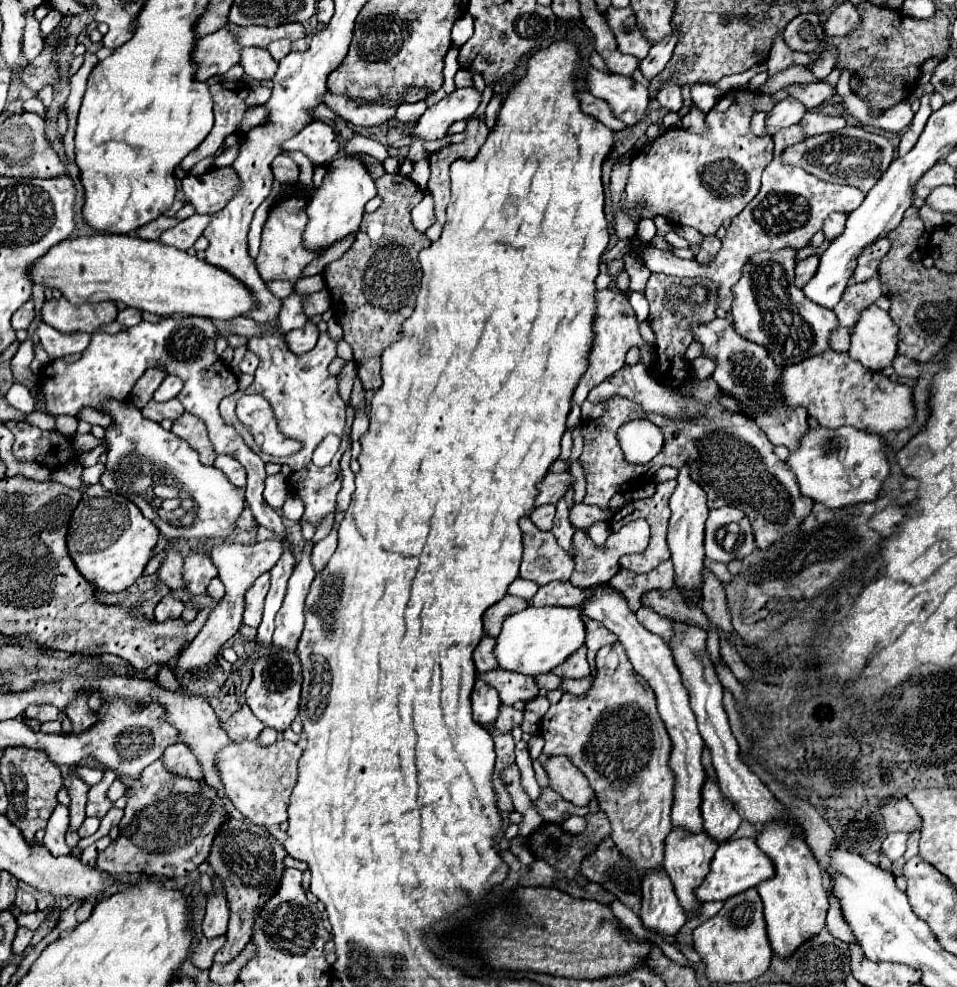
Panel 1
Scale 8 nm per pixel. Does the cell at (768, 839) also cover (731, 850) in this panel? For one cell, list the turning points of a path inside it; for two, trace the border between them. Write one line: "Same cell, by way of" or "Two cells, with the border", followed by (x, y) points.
Two cells, with the border (756, 837), (758, 847), (774, 862), (775, 867), (774, 877), (760, 883), (757, 888)

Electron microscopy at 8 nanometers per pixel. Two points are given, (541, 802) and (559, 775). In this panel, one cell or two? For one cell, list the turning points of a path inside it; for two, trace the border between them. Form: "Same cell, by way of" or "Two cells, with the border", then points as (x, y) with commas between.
Two cells, with the border (549, 787), (550, 789), (556, 791), (556, 793), (559, 793), (566, 801), (569, 801), (571, 804), (574, 804), (575, 806), (588, 806)

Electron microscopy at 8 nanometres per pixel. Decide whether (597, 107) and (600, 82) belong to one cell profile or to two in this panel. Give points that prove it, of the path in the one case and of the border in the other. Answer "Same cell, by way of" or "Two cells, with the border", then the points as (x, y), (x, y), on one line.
Two cells, with the border (590, 92), (594, 97), (602, 98), (602, 101), (606, 101), (614, 117), (623, 121), (627, 127)

